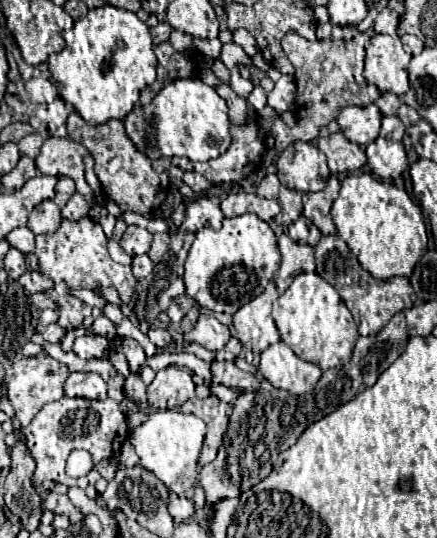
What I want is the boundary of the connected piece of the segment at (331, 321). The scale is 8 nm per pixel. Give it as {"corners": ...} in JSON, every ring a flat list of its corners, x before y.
{"corners":[[316,270,299,274,293,284,279,296,277,306,273,306,273,320,279,328,281,340,299,358,319,366,321,370,347,364,359,338,349,308,343,304,337,290,329,282,325,282]]}

